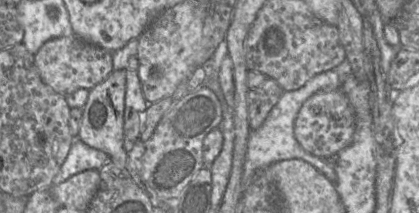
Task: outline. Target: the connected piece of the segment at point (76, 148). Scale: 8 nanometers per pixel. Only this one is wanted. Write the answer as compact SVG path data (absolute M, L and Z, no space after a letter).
M74 137L67 157L53 179L53 185L63 183L73 175L85 170L100 170L108 161L110 158L106 153L89 147L78 137Z

